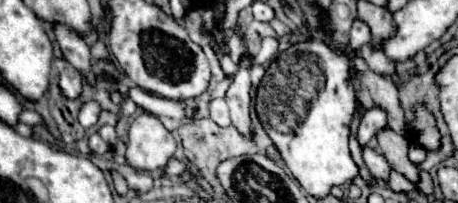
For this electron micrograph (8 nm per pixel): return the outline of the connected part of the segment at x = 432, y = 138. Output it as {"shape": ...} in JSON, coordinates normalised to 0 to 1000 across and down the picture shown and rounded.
{"shape":[[[926,527],[908,537],[908,596],[895,606],[895,626],[900,626],[900,665],[904,665],[900,685],[908,704],[917,704],[921,724],[952,734],[961,714],[952,596],[948,596],[948,576]]]}

